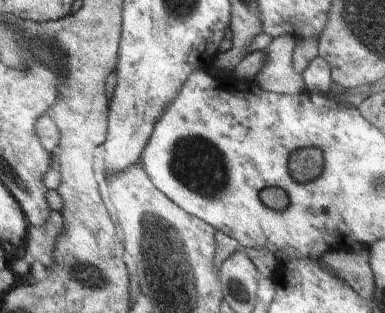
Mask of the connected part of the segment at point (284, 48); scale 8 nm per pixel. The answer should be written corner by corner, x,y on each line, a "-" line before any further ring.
290,35
274,37
264,49
266,64
253,79
266,92
276,94
300,94
308,92
307,84
292,67
292,53
297,38

